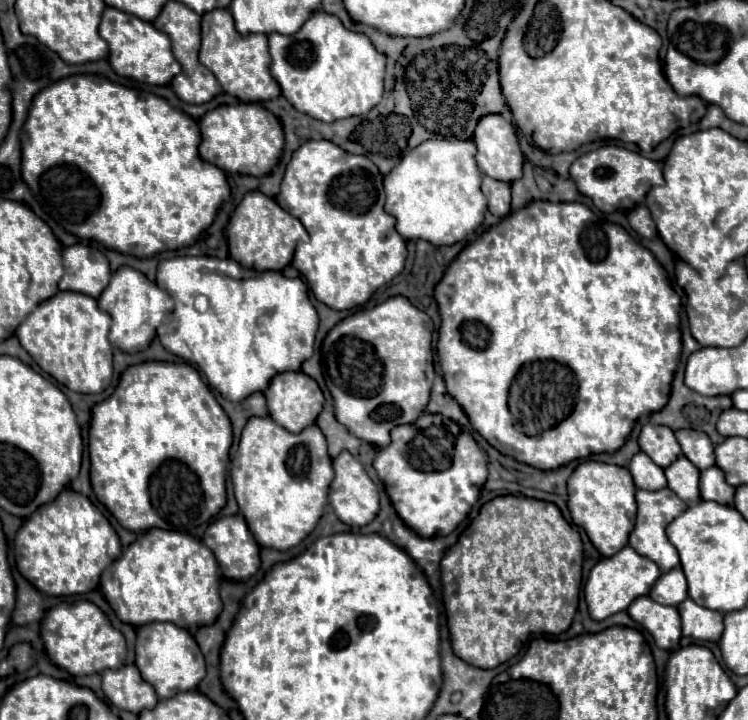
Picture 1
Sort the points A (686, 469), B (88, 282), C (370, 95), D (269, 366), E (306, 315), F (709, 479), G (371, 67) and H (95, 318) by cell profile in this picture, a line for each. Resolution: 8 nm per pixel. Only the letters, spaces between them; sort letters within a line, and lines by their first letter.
A
B
C G
D E
F
H

